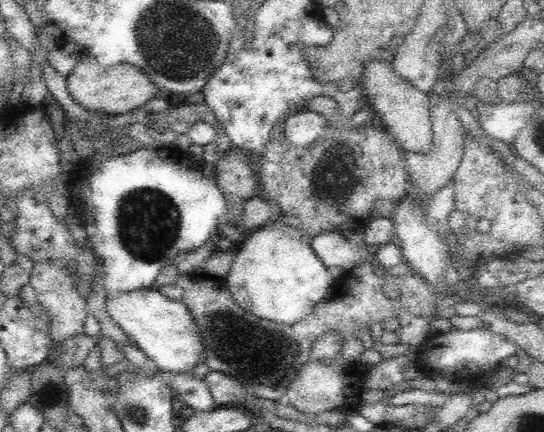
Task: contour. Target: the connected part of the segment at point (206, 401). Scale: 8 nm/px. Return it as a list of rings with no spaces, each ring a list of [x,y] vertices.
[[[193,372],[173,373],[169,383],[175,392],[195,411],[208,411],[216,406],[206,382],[197,378]]]

